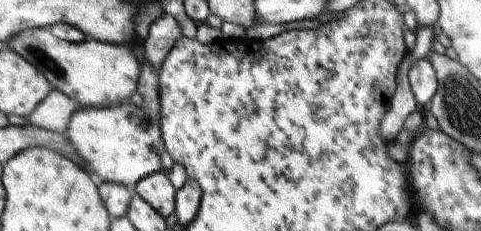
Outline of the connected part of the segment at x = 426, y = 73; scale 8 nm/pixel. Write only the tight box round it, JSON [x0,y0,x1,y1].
[408,58,438,110]

